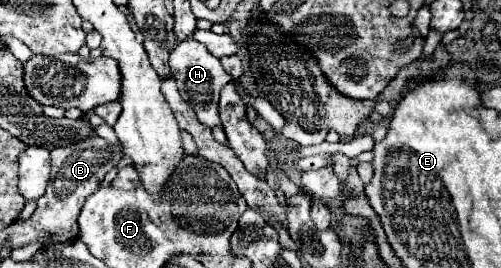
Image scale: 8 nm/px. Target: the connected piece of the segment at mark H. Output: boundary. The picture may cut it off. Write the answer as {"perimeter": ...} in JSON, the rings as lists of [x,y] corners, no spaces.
{"perimeter":[[[187,38],[179,42],[169,56],[169,66],[173,72],[173,78],[177,82],[177,88],[187,104],[191,104],[193,112],[201,120],[201,124],[207,124],[207,128],[221,126],[219,118],[219,86],[225,86],[231,82],[231,76],[221,68],[219,58],[215,58],[201,42],[195,42],[193,38]]]}

